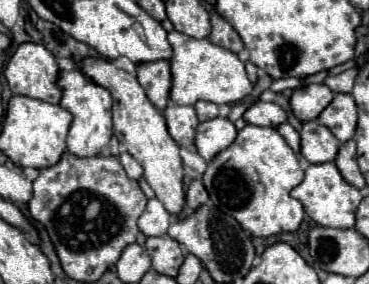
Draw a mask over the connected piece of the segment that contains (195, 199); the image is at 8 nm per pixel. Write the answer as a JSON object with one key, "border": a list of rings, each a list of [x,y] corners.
{"border":[[[193,180],[189,184],[189,190],[187,190],[185,198],[187,198],[187,206],[191,210],[195,210],[195,208],[199,208],[201,204],[205,204],[209,200],[209,194],[207,194],[207,190],[205,190],[205,186],[203,186],[201,180]]]}

